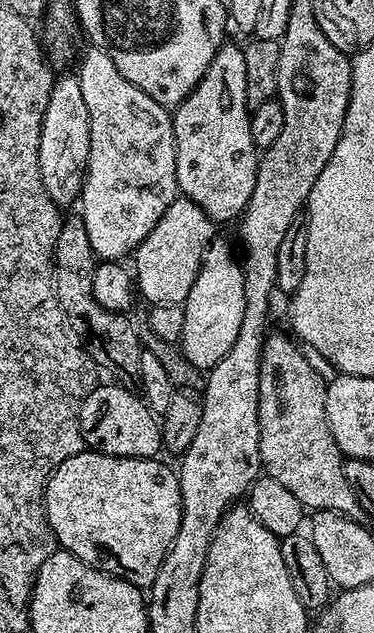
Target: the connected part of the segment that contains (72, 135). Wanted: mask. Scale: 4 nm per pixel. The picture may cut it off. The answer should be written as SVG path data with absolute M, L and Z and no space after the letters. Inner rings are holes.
M75 75L58 77L51 83L48 106L41 124L40 174L45 191L59 208L66 208L81 197L82 182L86 177L90 155L91 132L88 106Z

